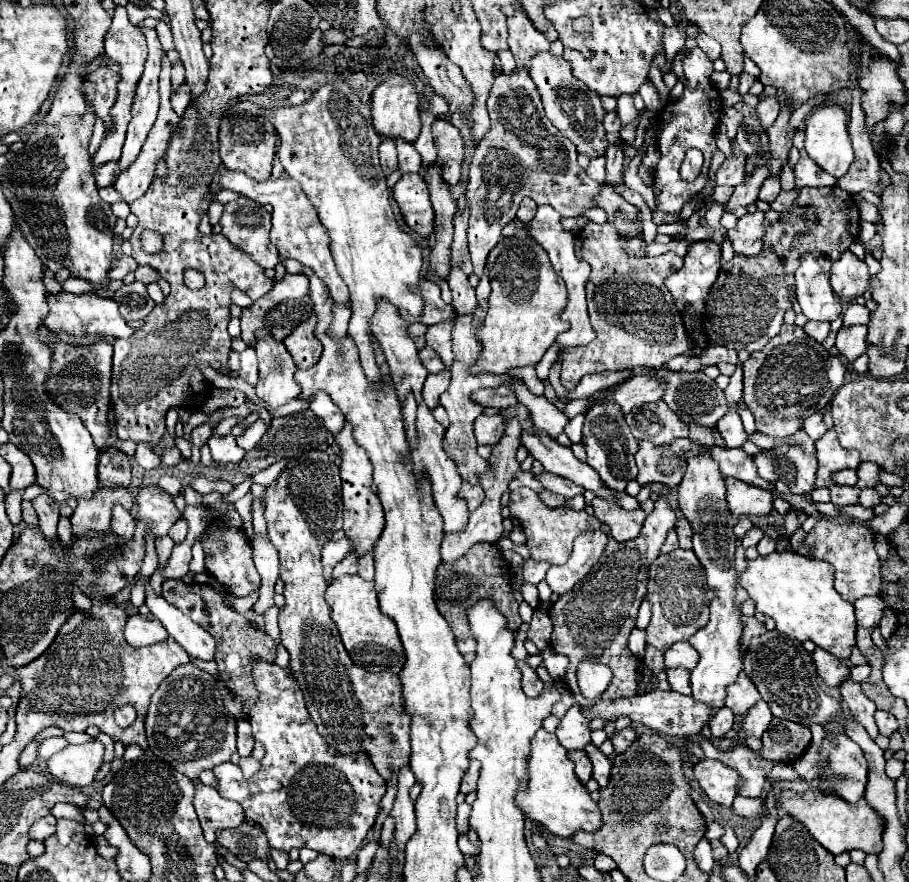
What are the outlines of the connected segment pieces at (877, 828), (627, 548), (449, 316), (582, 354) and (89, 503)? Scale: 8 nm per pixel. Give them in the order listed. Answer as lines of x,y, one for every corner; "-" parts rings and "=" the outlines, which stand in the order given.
810,789
802,795
794,793
794,791
782,791
778,795
776,805
786,815
790,815
798,823
802,823
810,831
810,835
832,855
840,855
840,853
852,851
852,849
860,849
864,853
880,853
880,849
882,849
880,817
876,817
876,813
872,813
872,809
868,809
868,805
864,805
864,799
860,801
860,805
844,805
844,801
840,801
840,797
820,797
820,793
=
662,497
654,503
654,511
646,517
640,537
628,543
608,541
602,557
598,559
596,567
568,593
564,593
552,607
550,619
554,623
550,647
556,653
564,653
570,657
570,667
566,671
566,683
574,693
574,699
580,707
592,707
596,701
586,701
576,685
576,667
582,659
600,661
612,667
614,677
608,689
602,693
600,699
616,701
620,697
632,697
638,691
636,685
636,671
640,661
628,649
628,635
636,627
636,613
646,595
646,581
648,581
648,567
660,555
660,547
664,545
666,533
676,525
676,513
668,501
=
422,279
420,281
420,289
424,289
424,313
420,317
408,317
402,315
408,323
420,321
424,325
438,325
438,323
454,323
456,319
456,311
450,309
448,303
442,301
438,285
=
588,223
576,235
576,255
590,263
592,273
586,283
588,313
596,339
582,347
568,347
562,353
562,385
574,389
588,373
618,371
628,367
664,367
672,357
688,351
686,329
672,301
664,279
676,273
684,259
674,251
660,257
634,257
624,249
628,237
620,235
612,223
=
110,487
110,489
96,489
90,499
80,497
78,507
74,509
72,533
84,533
88,529
94,531
110,531
110,517
112,517
112,503
124,505
128,511
134,505
134,491
130,487

